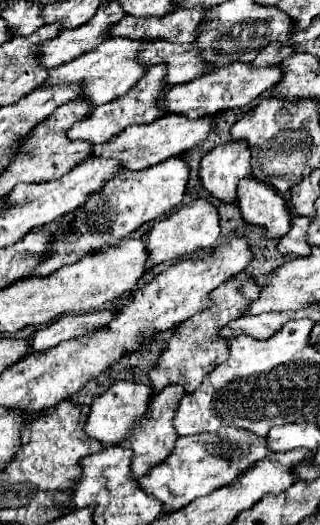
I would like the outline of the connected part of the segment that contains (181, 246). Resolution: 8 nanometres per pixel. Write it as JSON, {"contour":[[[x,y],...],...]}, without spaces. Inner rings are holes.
{"contour":[[[203,198],[185,204],[183,208],[169,214],[165,220],[157,220],[147,234],[145,250],[147,250],[147,268],[153,268],[165,260],[177,260],[183,256],[191,256],[199,250],[209,250],[219,238],[219,214],[213,204]]]}

